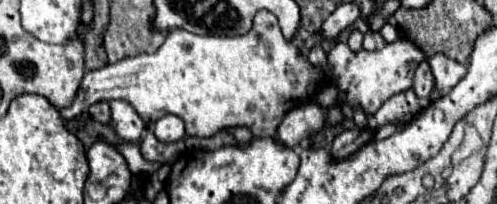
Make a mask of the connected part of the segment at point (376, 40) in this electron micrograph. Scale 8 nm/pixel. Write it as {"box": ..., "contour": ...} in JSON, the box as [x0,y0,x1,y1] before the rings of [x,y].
{"box":[365,30,385,50],"contour":[[[371,30],[371,32],[365,34],[365,50],[379,50],[383,46],[385,46],[385,40],[383,40],[383,36],[379,32]]]}

